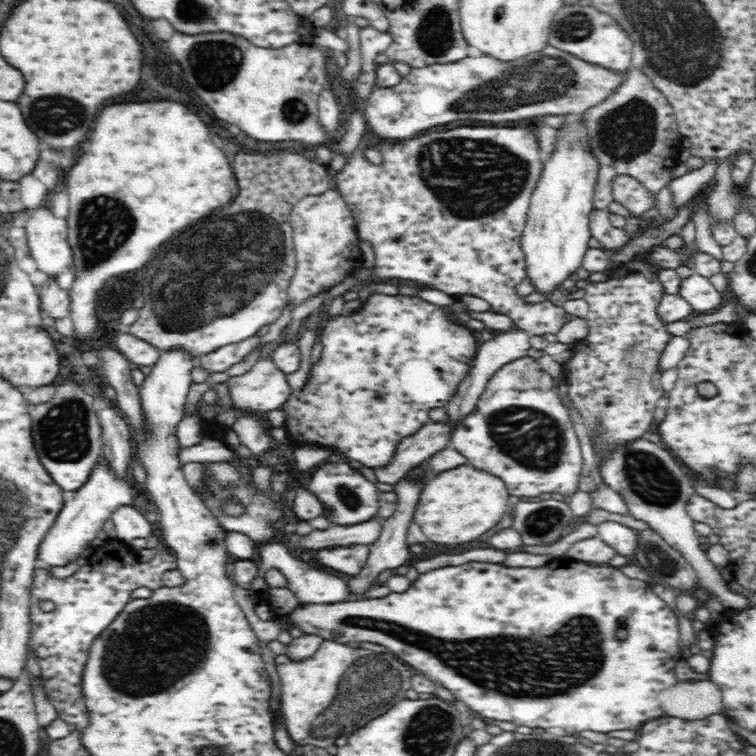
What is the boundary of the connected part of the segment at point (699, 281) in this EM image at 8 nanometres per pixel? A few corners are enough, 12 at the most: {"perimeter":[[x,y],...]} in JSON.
{"perimeter":[[705,276],[682,279],[680,292],[698,314],[728,299]]}

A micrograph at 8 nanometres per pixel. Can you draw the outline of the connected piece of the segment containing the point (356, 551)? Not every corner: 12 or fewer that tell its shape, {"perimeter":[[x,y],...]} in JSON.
{"perimeter":[[368,546],[320,549],[316,562],[353,577],[364,568]]}

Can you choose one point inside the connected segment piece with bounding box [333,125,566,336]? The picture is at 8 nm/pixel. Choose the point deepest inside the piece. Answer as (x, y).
(411, 208)

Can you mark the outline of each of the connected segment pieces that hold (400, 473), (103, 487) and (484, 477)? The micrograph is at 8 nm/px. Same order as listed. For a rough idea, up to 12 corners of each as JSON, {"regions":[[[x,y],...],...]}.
{"regions":[[[426,423],[403,438],[377,482],[396,484],[450,446],[450,423]],[[105,466],[67,493],[38,548],[39,565],[66,566],[134,495]],[[470,464],[426,482],[414,522],[464,544],[508,510],[504,482]]]}

